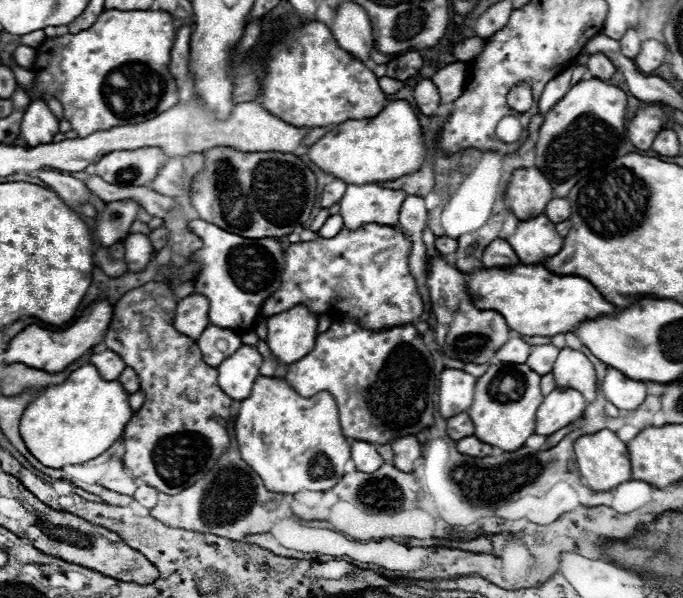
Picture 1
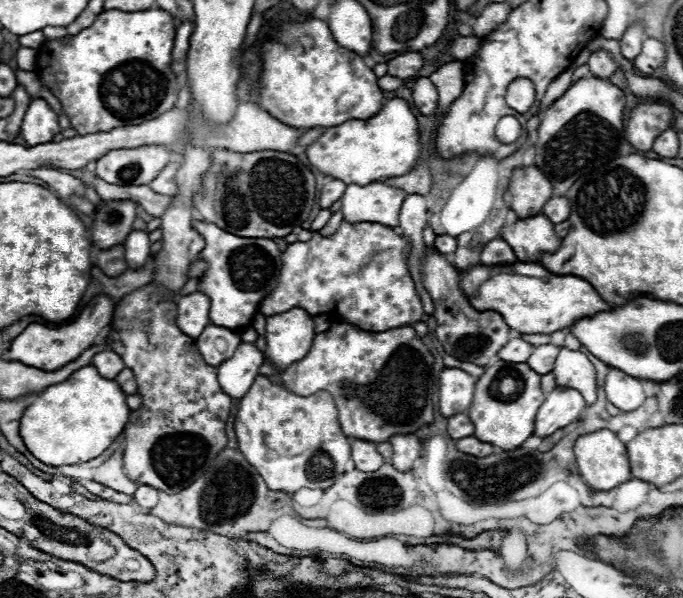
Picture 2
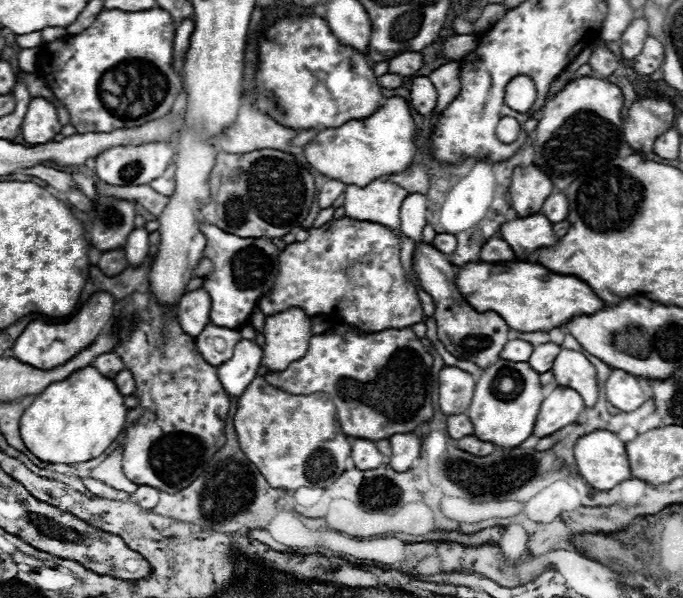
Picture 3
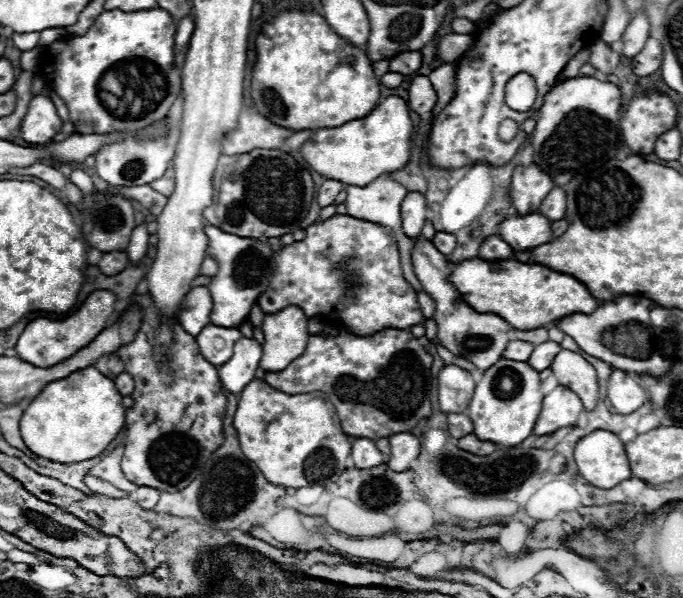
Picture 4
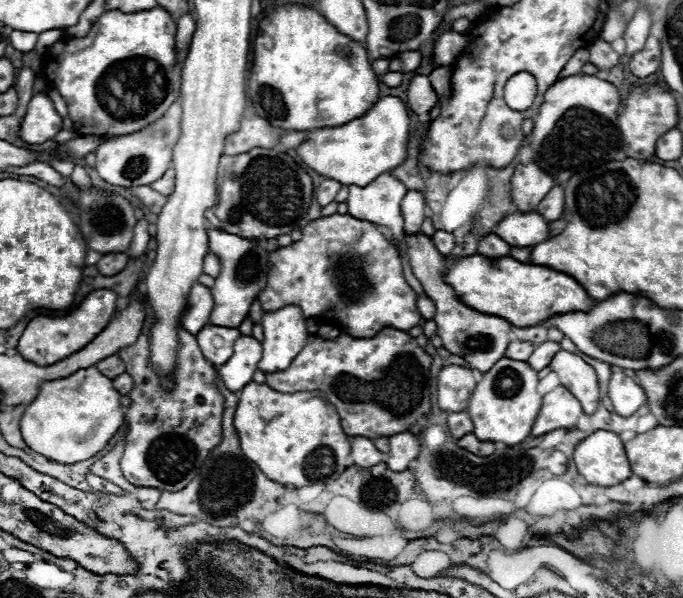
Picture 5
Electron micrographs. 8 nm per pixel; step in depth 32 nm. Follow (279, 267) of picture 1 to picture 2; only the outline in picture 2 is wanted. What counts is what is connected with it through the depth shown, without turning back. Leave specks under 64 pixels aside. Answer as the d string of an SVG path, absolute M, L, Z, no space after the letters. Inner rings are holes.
M196 222L196 230L206 240L200 258L210 264L208 274L204 274L198 284L198 290L208 294L212 302L210 322L230 330L250 326L264 294L270 294L276 288L276 278L280 274L280 248L270 238L240 238L208 222Z

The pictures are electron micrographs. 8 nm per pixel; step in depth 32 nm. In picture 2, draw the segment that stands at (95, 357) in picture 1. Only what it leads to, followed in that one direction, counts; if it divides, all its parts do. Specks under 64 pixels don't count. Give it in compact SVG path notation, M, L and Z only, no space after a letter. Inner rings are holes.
M112 350L96 354L96 358L92 358L92 366L96 366L98 372L104 378L110 378L110 380L114 380L120 374L120 370L126 368L124 362L122 362L122 358L118 354L114 354Z

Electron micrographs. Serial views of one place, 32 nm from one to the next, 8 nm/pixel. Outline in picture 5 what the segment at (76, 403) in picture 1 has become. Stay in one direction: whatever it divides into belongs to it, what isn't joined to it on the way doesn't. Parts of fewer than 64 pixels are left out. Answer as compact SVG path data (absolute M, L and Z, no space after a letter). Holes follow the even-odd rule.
M92 366L76 370L68 378L44 382L34 402L26 408L20 430L34 452L60 464L76 464L98 454L122 426L122 420L120 394L112 388L112 380Z

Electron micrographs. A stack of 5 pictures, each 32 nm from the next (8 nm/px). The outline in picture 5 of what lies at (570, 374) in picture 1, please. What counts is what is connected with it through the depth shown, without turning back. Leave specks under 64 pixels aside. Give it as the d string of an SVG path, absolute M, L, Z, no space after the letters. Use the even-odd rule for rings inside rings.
M560 350L550 362L552 372L558 374L560 384L568 388L576 400L582 404L584 414L594 414L600 404L598 376L590 364L572 352Z

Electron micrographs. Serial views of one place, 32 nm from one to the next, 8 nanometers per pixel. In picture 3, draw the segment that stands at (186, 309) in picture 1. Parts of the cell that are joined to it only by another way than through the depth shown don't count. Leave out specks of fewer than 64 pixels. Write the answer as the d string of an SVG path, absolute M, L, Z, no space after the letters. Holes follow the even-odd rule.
M196 288L178 302L178 322L182 330L190 336L198 336L210 322L212 300L204 288Z

